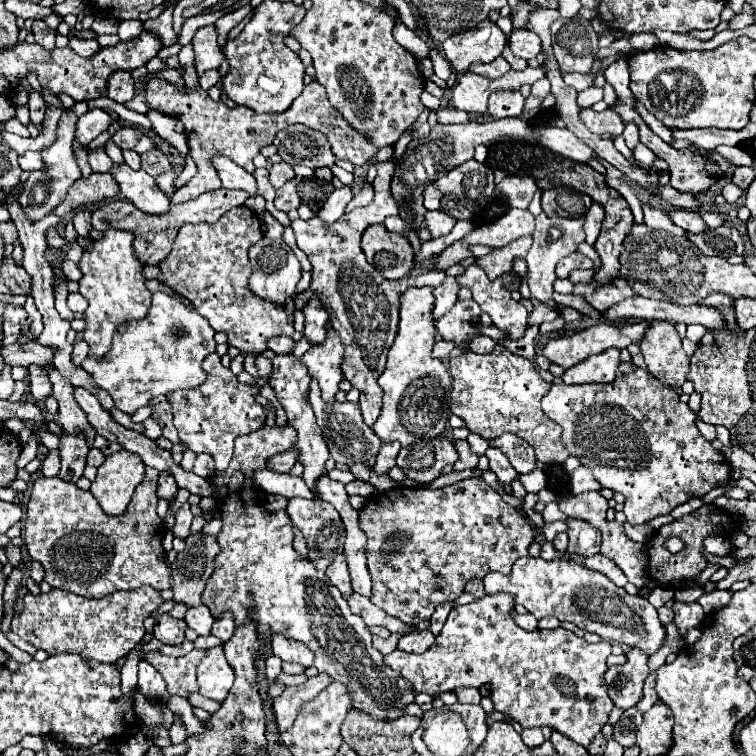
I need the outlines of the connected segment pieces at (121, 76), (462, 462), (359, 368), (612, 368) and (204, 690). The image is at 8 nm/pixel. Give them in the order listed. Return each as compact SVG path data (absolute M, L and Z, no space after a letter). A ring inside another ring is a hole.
M115 72L107 82L107 96L115 102L129 102L135 96L135 80L131 72Z
M455 440L455 448L457 448L457 452L459 452L459 460L453 464L453 470L455 470L455 472L461 472L461 470L467 470L467 468L475 468L475 466L477 466L479 456L475 456L475 454L469 450L467 440Z
M387 160L377 164L377 176L373 181L373 188L377 188L377 196L365 208L355 208L349 214L343 214L333 224L327 224L319 218L311 220L293 220L291 228L297 238L297 246L309 256L313 266L313 280L311 286L295 296L295 308L303 310L311 296L319 296L323 302L333 330L339 334L345 356L341 362L343 376L361 392L359 406L367 426L373 426L379 412L381 412L381 388L377 384L379 374L385 368L387 352L397 336L399 324L399 298L407 288L413 288L417 276L405 276L401 280L387 280L383 278L371 264L367 264L365 254L361 250L361 236L367 226L375 222L383 222L387 216L399 214L399 206L391 196L390 183L394 174L395 162ZM341 292L347 292L347 298L359 300L359 314L355 314L347 304Z
M609 348L607 352L589 356L581 360L573 368L565 370L563 382L565 384L589 384L589 382L613 382L615 372L621 362L619 348Z
M215 646L207 650L207 656L197 666L199 694L223 702L233 684L233 672L223 656L223 648Z

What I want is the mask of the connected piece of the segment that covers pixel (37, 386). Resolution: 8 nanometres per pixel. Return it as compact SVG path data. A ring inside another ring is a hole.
M35 364L29 368L29 382L29 392L35 400L45 400L47 396L51 396L51 380L47 380L47 372L43 372L41 366Z

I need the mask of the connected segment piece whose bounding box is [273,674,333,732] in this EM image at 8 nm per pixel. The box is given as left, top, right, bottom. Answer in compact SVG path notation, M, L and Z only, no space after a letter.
M317 674L315 678L309 678L305 684L301 686L289 686L279 698L273 700L273 710L277 716L277 724L279 730L287 730L291 728L291 724L295 722L295 716L299 712L299 708L307 702L313 700L321 690L325 690L329 684L333 682L331 676L325 674Z

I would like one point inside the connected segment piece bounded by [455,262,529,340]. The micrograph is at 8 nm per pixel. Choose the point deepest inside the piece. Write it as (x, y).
(493, 296)

